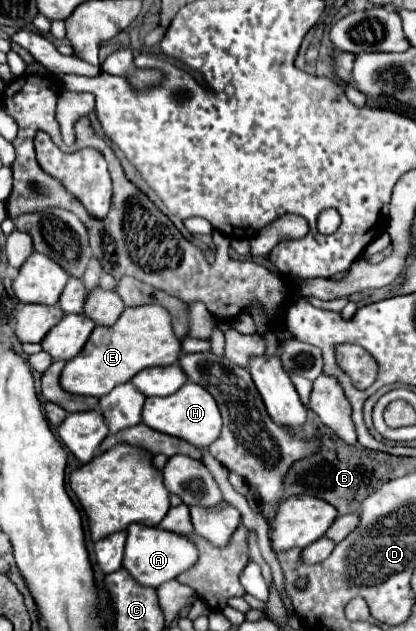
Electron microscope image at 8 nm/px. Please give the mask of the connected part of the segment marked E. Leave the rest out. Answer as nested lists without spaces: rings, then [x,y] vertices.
[[[141,305],[133,309],[125,309],[119,321],[113,327],[95,327],[83,351],[67,361],[61,373],[61,387],[67,393],[103,397],[113,387],[127,383],[135,373],[145,367],[171,365],[177,361],[181,353],[181,339],[175,337],[171,329],[171,317],[163,307]]]

